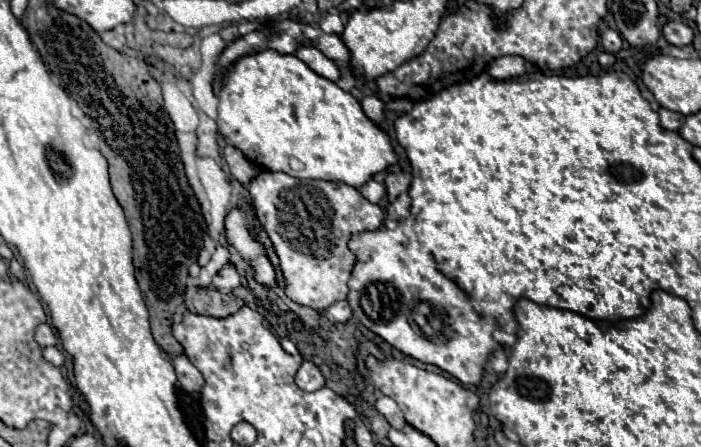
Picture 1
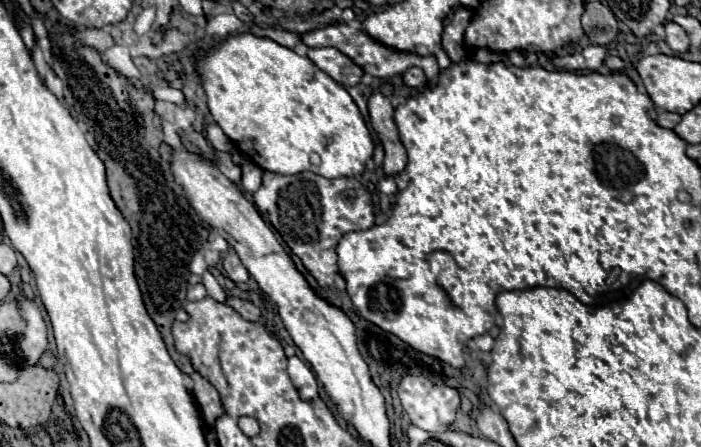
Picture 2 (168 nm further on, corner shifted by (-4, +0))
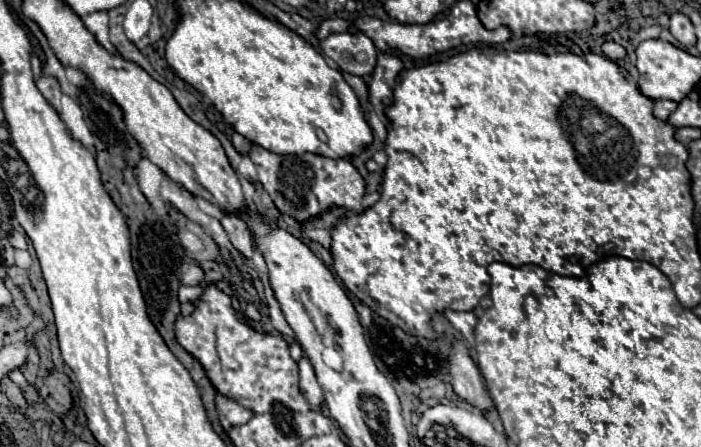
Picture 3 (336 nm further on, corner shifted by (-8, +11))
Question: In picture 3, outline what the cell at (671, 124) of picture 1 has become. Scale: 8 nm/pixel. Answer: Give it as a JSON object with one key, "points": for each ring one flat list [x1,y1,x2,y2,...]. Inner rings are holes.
{"points":[[654,101,654,117,666,121,666,117,676,109,674,101]]}

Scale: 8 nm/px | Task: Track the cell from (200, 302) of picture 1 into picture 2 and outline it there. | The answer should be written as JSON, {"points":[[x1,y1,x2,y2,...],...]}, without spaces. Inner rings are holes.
{"points":[[228,296,228,298,224,300,224,304,228,304,230,308,234,308,244,320,258,320,258,318,260,318,260,310,258,310,252,302,242,300,242,298,238,298,238,296]]}

